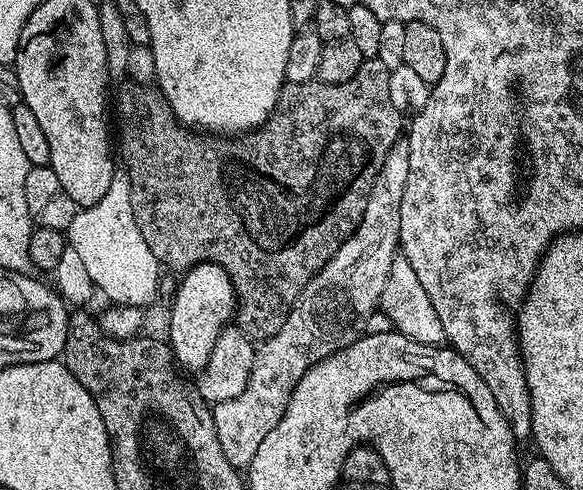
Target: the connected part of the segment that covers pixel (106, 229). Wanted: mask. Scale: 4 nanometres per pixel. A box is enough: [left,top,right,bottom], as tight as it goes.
[68,172,160,309]

